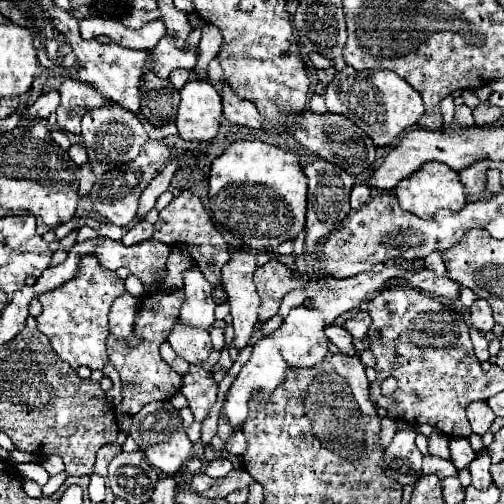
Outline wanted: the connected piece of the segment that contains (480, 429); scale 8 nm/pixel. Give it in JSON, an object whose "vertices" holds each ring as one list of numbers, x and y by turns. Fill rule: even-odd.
{"vertices":[[473,402,473,404,467,406,467,418,471,422,473,432,483,436,495,420,495,412,489,408,487,402]]}

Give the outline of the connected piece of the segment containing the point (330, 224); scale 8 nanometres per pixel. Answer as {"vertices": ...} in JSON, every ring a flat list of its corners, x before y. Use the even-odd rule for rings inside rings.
{"vertices":[[315,156,307,166,303,166,303,172,309,180,309,194,307,194,307,240,305,240,305,250,313,252,313,246,317,240,329,236,337,226,341,226,343,218,351,212,349,206,349,194,355,184,355,178,347,174,341,168,335,168,333,162,321,160]]}

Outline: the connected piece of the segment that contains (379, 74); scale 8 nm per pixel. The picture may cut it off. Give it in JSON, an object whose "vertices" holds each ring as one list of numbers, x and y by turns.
{"vertices":[[345,66,327,84,325,102,329,112,349,118,373,140,375,146,393,144,407,128,417,124,423,114,421,94,391,70,355,70]]}

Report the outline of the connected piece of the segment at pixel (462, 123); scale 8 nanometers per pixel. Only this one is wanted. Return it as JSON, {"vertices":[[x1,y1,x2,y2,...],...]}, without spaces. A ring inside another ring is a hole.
{"vertices":[[457,104,455,106,455,124,459,128,473,128,475,126,475,120,473,120,473,114,471,114,471,108,465,106,465,104]]}

